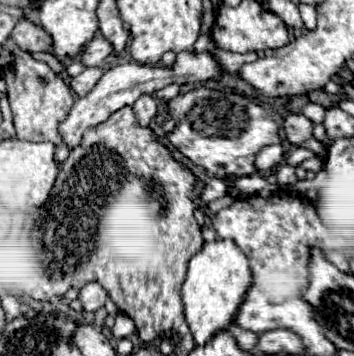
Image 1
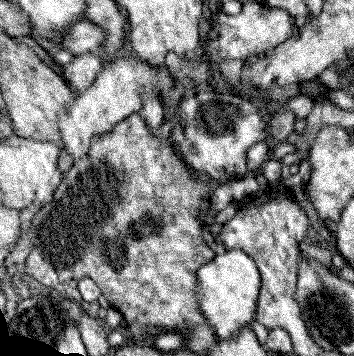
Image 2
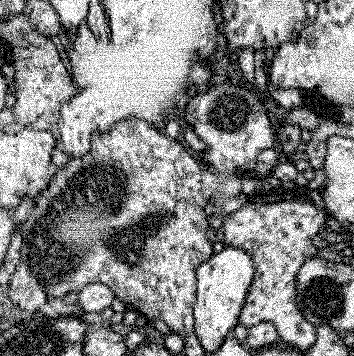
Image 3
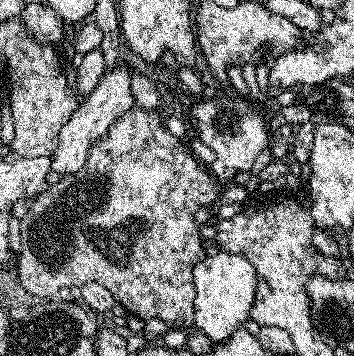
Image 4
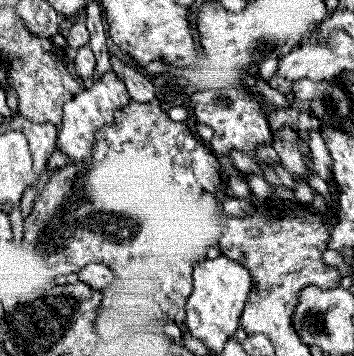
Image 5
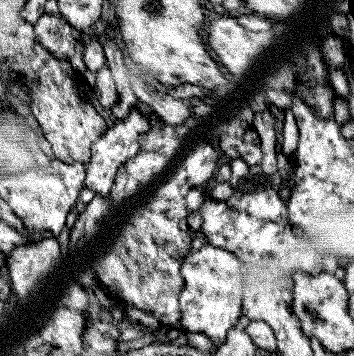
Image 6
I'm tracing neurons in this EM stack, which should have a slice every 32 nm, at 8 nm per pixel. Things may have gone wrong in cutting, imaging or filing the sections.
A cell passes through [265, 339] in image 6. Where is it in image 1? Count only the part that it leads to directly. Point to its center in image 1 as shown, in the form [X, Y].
[279, 343]

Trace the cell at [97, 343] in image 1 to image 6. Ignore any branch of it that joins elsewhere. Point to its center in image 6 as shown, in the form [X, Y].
[103, 338]

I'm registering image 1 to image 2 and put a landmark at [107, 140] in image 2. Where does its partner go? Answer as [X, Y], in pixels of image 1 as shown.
[99, 130]

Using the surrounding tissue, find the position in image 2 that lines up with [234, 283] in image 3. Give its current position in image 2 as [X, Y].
[245, 283]

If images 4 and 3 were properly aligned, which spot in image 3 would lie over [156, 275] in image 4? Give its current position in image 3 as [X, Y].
[163, 272]

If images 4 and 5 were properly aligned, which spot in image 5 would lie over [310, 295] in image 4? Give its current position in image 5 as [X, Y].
[295, 299]

